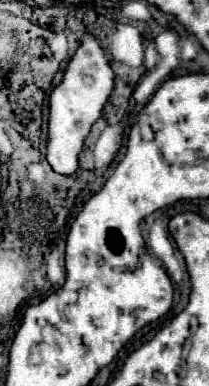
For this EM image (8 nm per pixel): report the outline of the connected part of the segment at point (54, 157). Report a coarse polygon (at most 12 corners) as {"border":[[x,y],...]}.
{"border":[[85,35],[49,97],[47,161],[77,171],[113,71]]}

